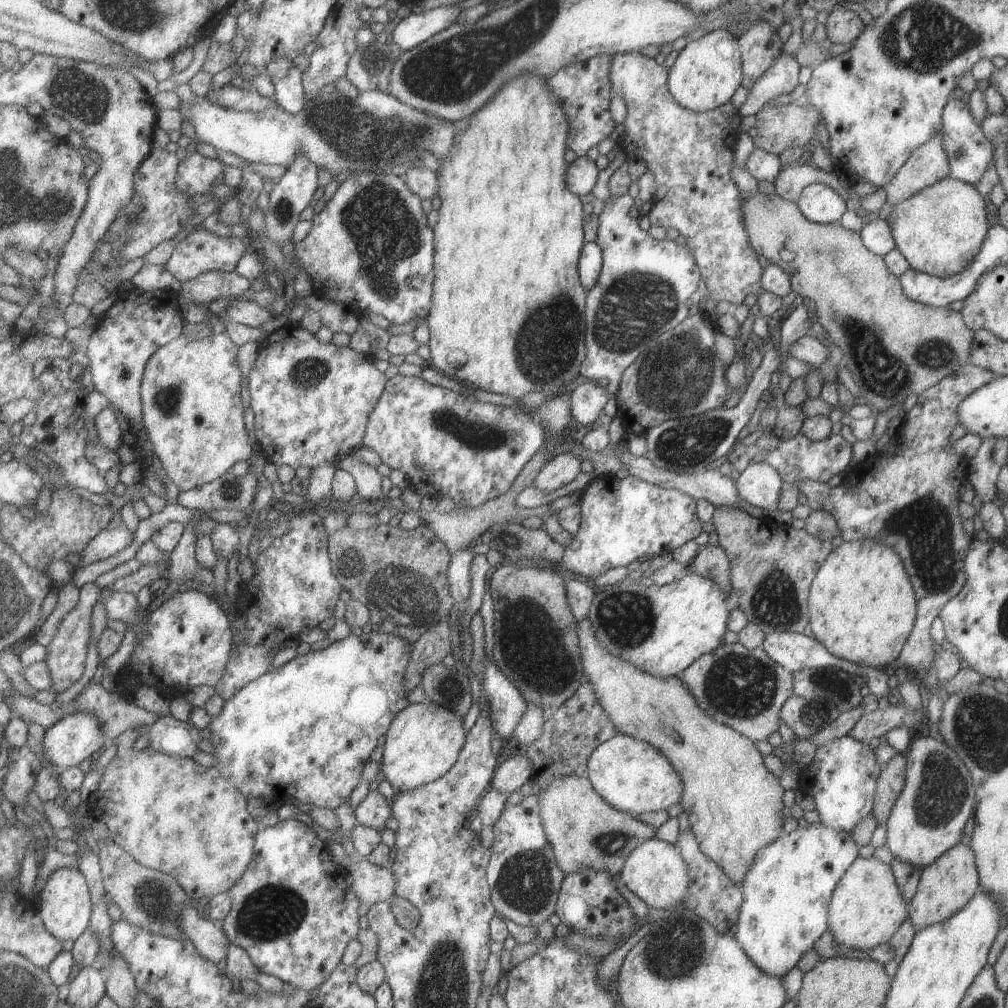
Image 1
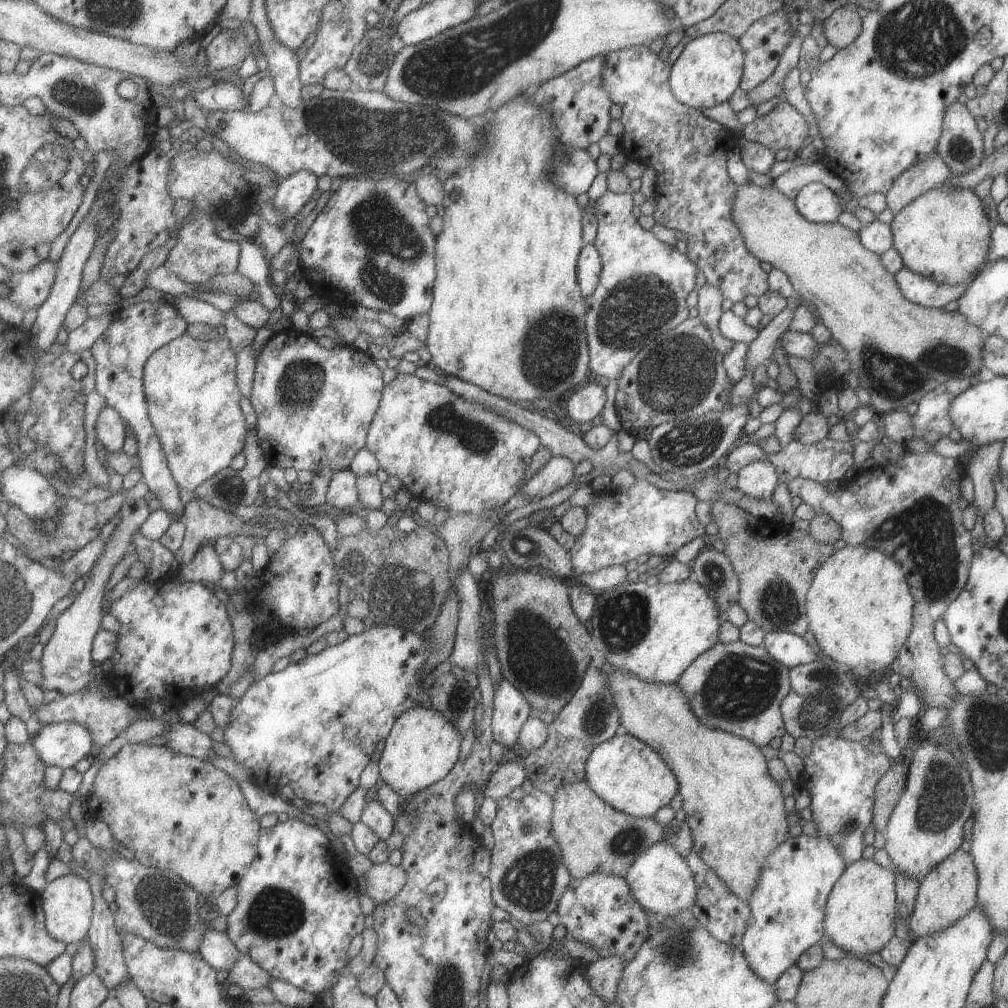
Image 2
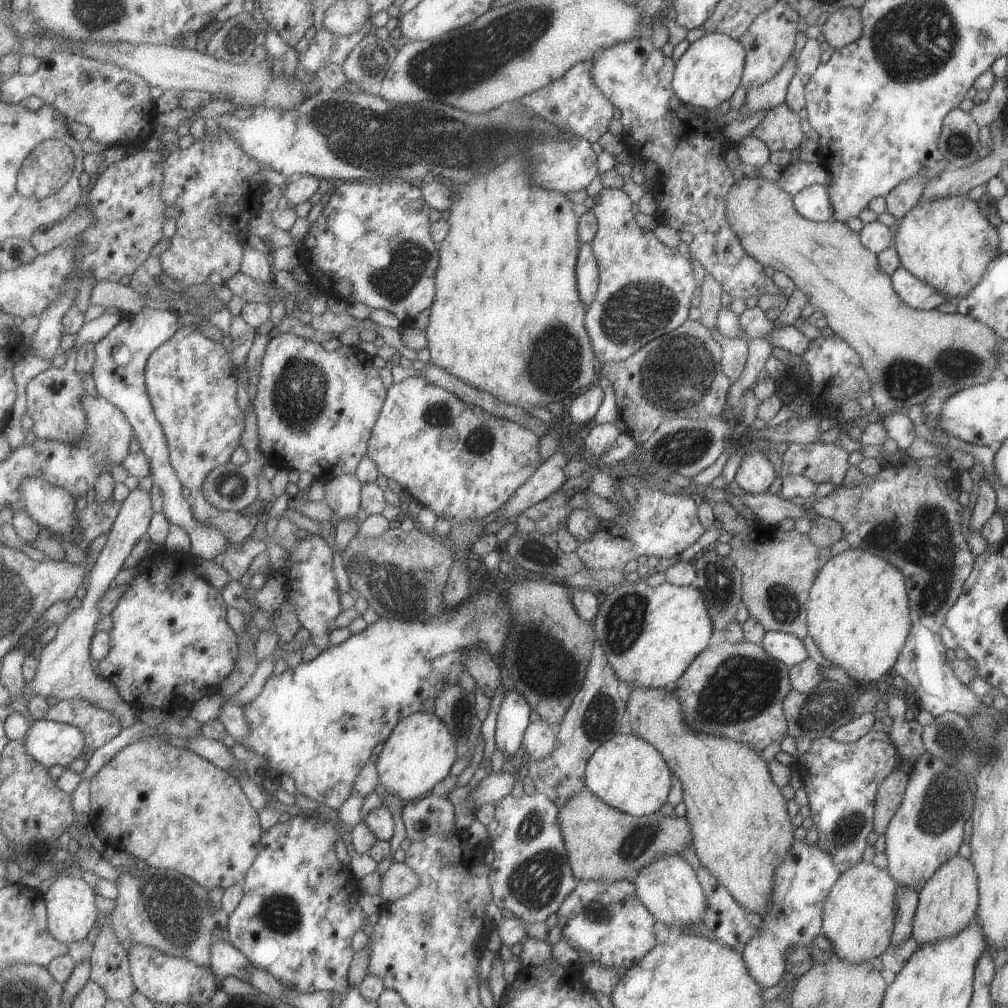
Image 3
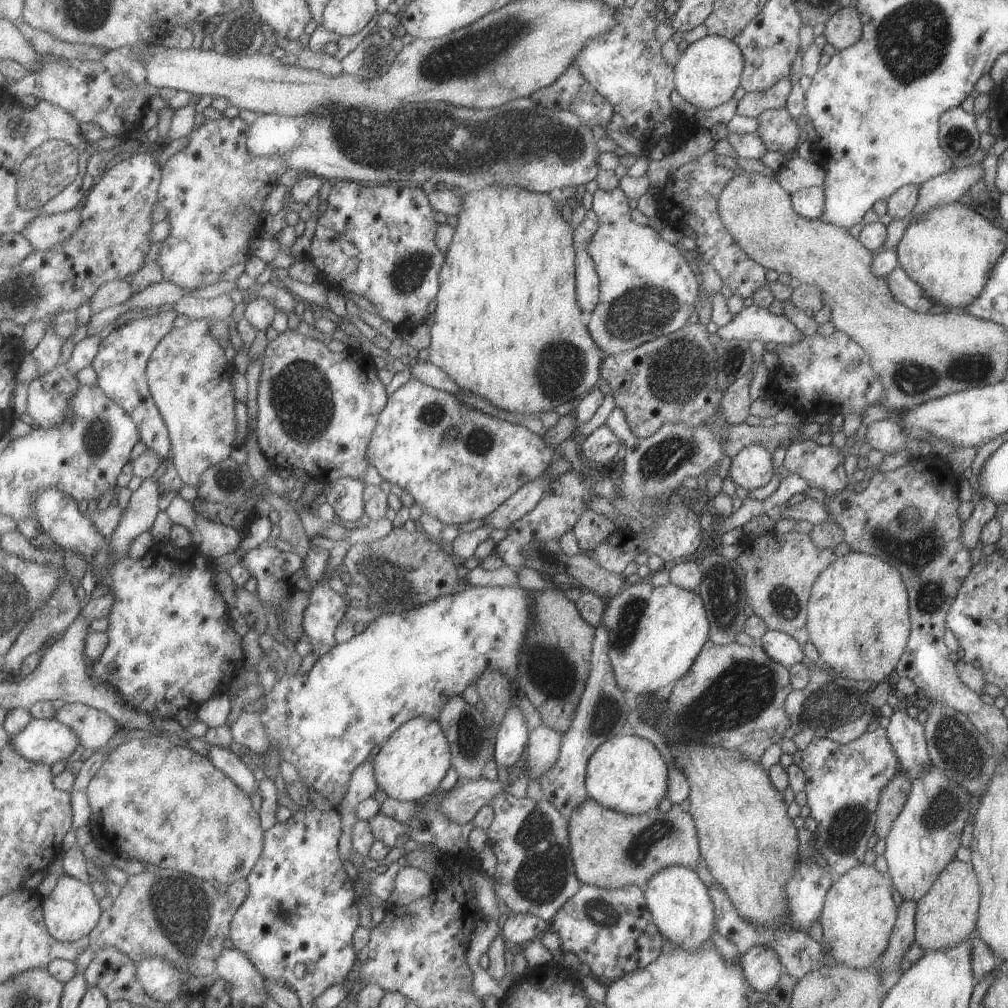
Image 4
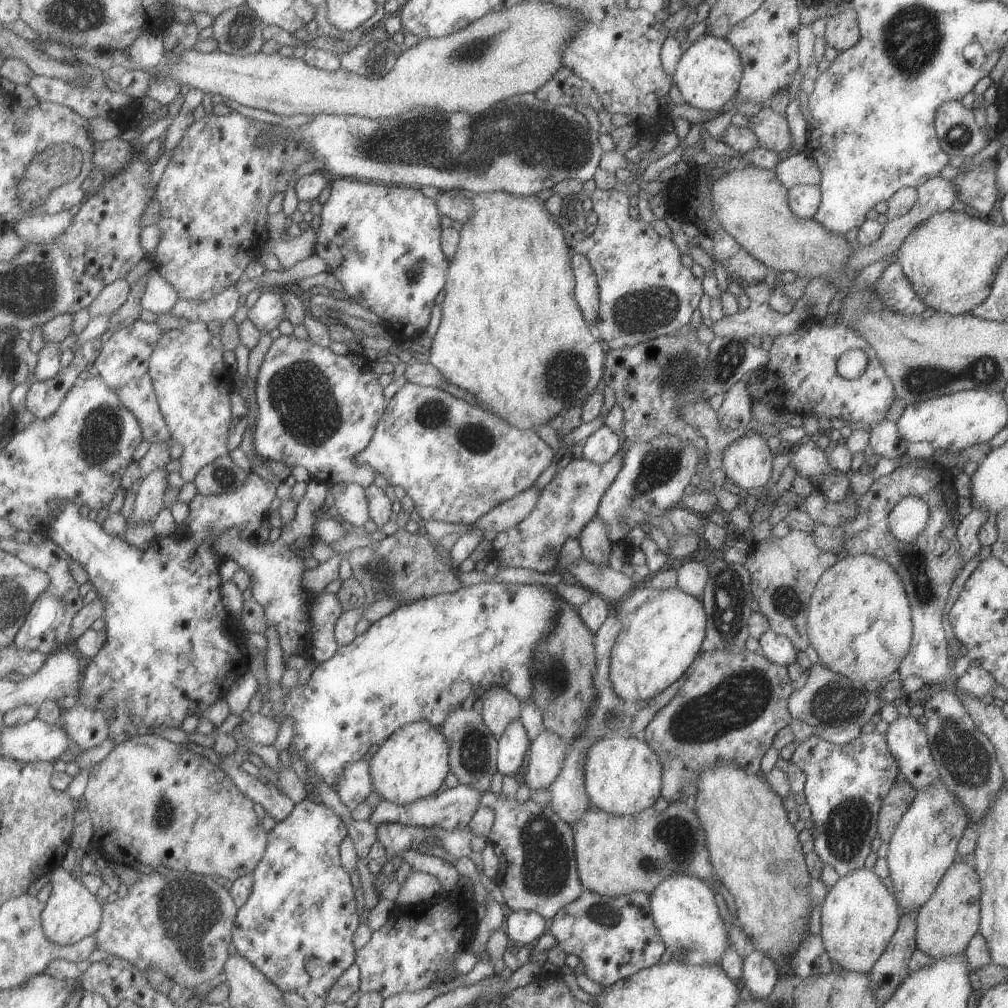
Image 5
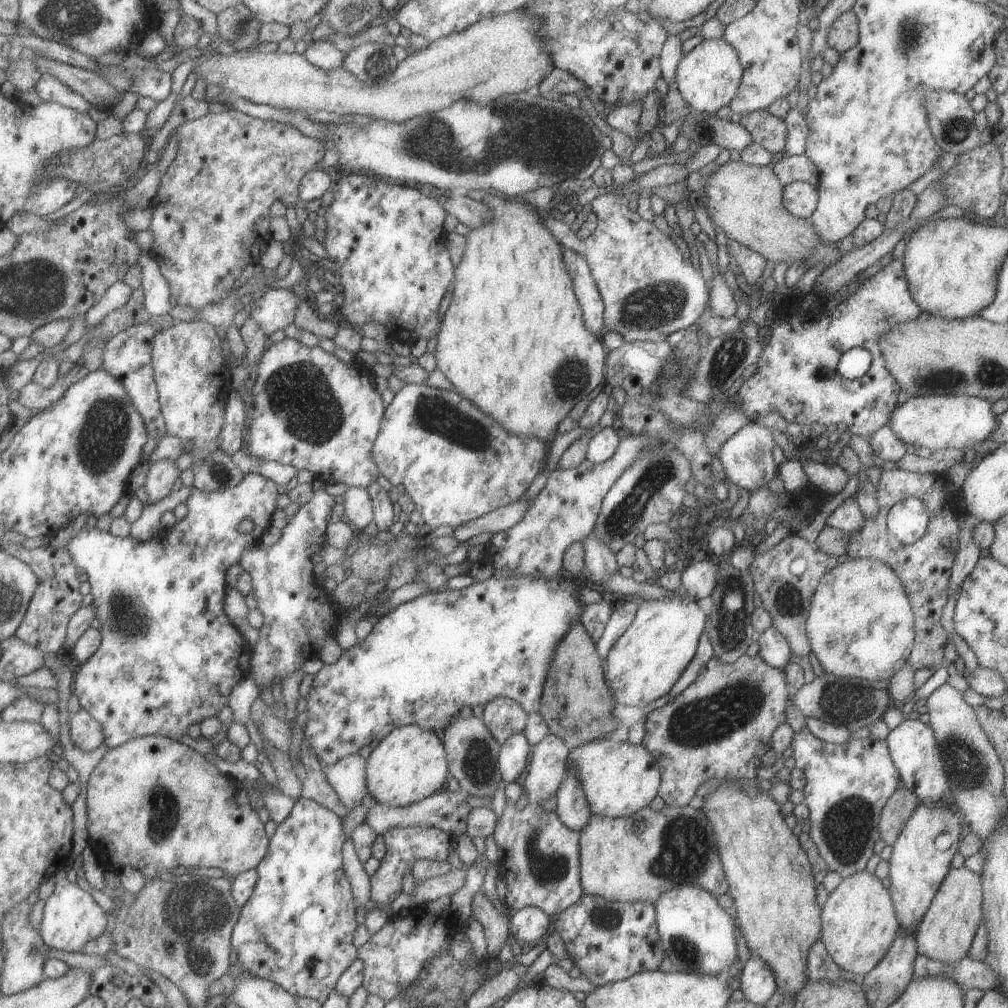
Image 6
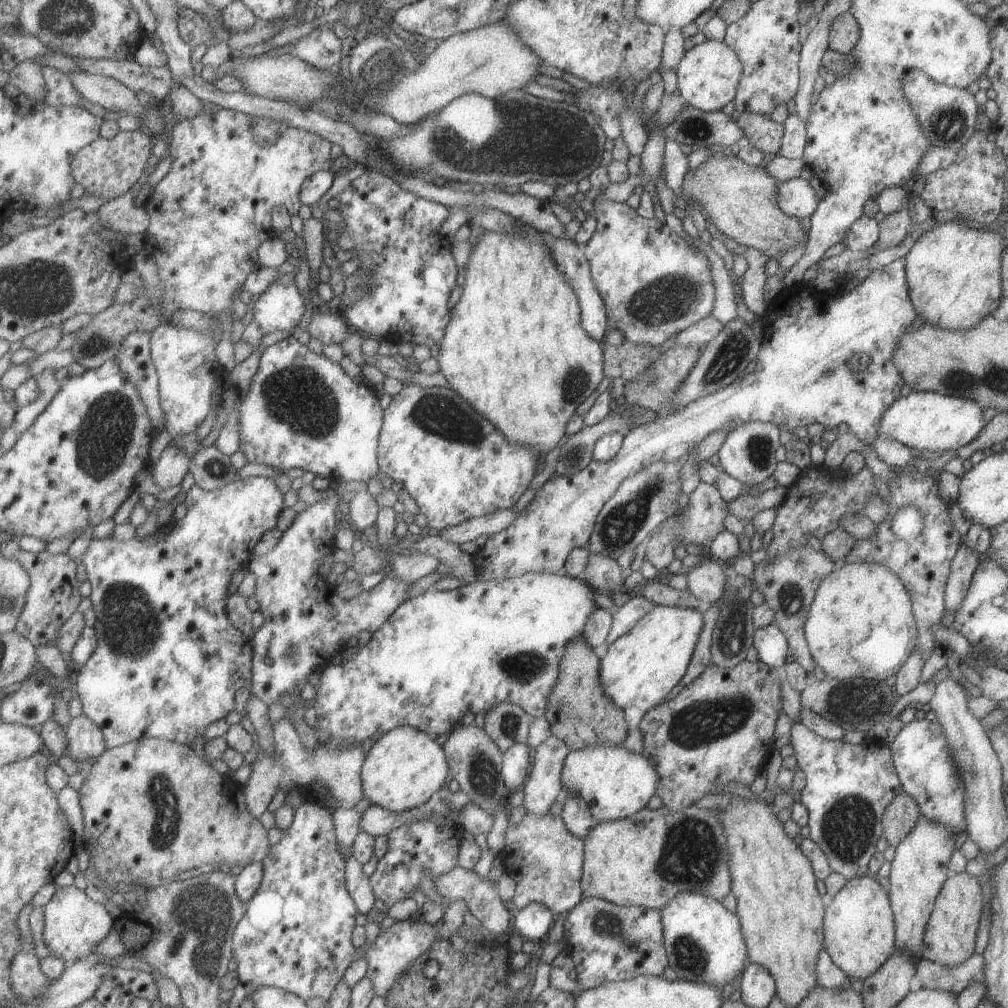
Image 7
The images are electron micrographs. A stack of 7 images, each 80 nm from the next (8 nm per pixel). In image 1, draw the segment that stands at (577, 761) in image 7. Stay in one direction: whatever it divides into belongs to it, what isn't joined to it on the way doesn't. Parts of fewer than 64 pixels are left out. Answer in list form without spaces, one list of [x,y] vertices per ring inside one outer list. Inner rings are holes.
[[[616,733],[599,743],[586,762],[586,776],[596,793],[613,808],[630,815],[667,810],[679,802],[682,784],[675,769],[648,742]]]

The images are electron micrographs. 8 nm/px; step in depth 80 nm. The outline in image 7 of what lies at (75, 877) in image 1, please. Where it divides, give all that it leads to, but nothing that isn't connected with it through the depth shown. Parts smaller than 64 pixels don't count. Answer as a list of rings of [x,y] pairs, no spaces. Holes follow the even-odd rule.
[[[73,884],[68,887],[56,886],[51,900],[43,906],[43,912],[45,918],[44,944],[51,955],[63,959],[67,964],[88,957],[100,943],[106,940],[116,926],[116,919],[113,919],[103,903],[91,900],[83,889]]]

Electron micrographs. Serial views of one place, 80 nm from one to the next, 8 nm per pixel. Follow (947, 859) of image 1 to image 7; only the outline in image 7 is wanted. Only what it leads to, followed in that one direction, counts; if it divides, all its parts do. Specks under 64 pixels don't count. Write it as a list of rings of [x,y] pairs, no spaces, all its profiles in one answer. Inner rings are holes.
[[[949,873],[937,893],[933,910],[929,915],[923,940],[922,958],[929,962],[955,968],[974,952],[980,912],[983,906],[982,892],[976,877],[965,873]]]

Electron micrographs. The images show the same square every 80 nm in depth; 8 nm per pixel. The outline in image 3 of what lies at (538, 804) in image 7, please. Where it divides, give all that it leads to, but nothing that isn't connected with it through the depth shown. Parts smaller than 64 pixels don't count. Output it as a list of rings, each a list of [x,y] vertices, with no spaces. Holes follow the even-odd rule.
[[[540,718],[530,721],[523,735],[522,747],[529,759],[544,759],[556,747],[555,727]]]

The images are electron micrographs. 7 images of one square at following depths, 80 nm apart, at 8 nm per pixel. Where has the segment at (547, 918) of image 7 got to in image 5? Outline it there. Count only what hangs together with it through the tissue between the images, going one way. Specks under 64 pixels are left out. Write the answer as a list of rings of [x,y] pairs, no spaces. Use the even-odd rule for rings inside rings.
[[[506,911],[503,928],[511,943],[530,947],[547,930],[548,921],[533,911]]]

